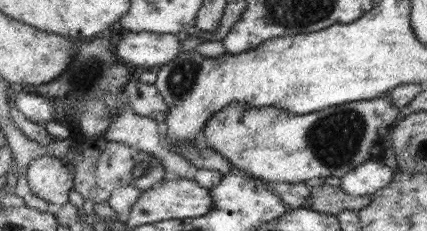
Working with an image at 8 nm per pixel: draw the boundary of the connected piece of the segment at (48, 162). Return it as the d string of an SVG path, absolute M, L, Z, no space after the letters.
M44 154L32 160L25 173L32 193L39 199L59 206L68 202L69 190L74 187L74 176L59 157Z

